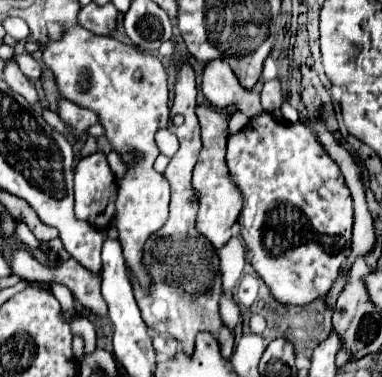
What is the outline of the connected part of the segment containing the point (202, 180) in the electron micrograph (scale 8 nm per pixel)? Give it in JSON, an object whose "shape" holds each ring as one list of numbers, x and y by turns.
{"shape":[[198,105,196,115,202,123,202,143,204,143,200,151,200,159,194,167,194,179,192,179,192,185,198,189,198,195,200,195,200,211,198,211,196,227,200,229,204,237,208,237,208,241,212,241,216,249,220,249,230,239,230,227,238,221,238,215,244,203,242,191,232,181,232,175,226,165,226,141,230,135,228,119,232,117,232,113,224,113,224,111,206,107,206,105]]}

